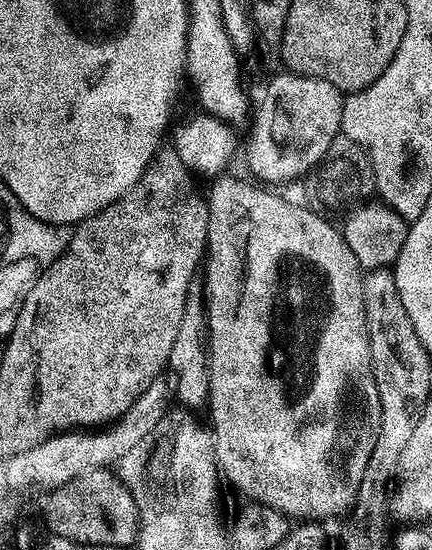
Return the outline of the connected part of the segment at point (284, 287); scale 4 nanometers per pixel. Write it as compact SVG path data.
M223 174L214 181L211 193L206 193L207 202L207 251L205 253L205 263L201 268L201 283L203 285L203 303L207 313L207 346L209 349L209 359L211 362L211 394L209 397L209 409L211 408L210 431L215 438L215 459L221 469L222 475L239 492L244 492L252 501L265 504L282 512L288 518L301 517L307 522L323 522L326 516L342 517L355 503L355 495L361 486L361 478L365 474L365 466L369 466L369 454L373 454L373 446L377 442L377 434L381 426L381 402L377 394L377 386L373 378L373 366L371 365L371 351L369 350L369 334L367 333L367 319L365 318L365 302L363 301L363 277L357 258L352 250L346 245L342 231L338 227L334 228L330 224L330 219L324 218L320 213L304 206L302 203L294 204L291 200L286 200L283 196L278 196L278 191L267 186L260 186L258 183L242 184L239 180L234 180L230 174Z

